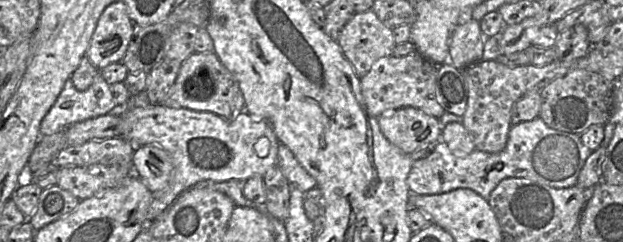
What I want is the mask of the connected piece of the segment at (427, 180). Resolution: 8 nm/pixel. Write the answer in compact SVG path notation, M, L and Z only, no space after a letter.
M537 117L511 126L507 144L498 153L475 149L469 155L460 157L451 152L445 142L439 140L428 156L413 160L407 185L410 194L417 195L437 195L467 188L485 200L506 178L526 178L554 188L569 188L577 184L591 152L582 143L580 135L550 128Z

